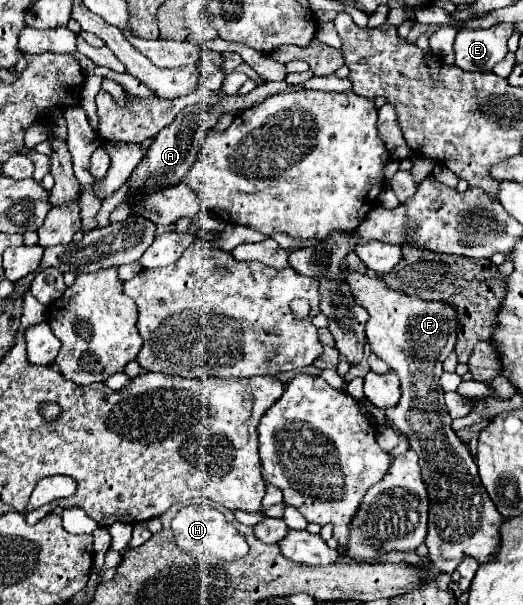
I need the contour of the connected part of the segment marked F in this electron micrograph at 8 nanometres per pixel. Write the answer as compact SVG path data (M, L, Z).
M344 271L342 281L350 287L352 299L370 315L366 337L372 351L380 359L386 359L398 373L396 375L392 369L386 373L368 371L364 377L364 395L374 407L386 409L386 419L400 427L408 437L410 447L420 457L422 479L430 497L426 547L430 551L432 567L450 575L466 557L476 559L480 565L490 563L500 549L500 523L504 517L488 497L468 447L450 429L452 419L440 387L442 361L456 345L458 319L454 307L444 301L424 301L416 295L404 295L390 289L384 279L376 275L370 277L368 273Z

